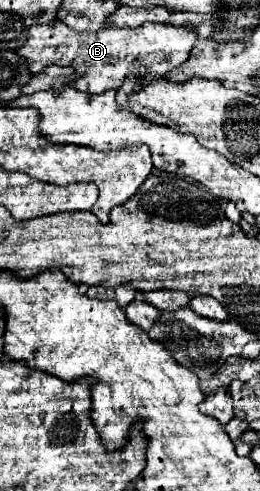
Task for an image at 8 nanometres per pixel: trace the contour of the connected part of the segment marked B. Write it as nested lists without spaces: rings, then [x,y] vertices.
[[[53,19],[53,23],[45,23],[45,27],[37,25],[29,29],[29,39],[23,47],[19,47],[19,55],[27,59],[29,71],[41,71],[49,65],[59,67],[75,67],[79,77],[73,83],[79,91],[103,93],[107,89],[119,89],[125,75],[131,69],[151,69],[155,77],[165,77],[173,67],[185,63],[193,43],[197,41],[197,33],[191,27],[177,27],[169,23],[143,23],[139,27],[105,27],[101,31],[73,31],[65,27],[61,19]]]

